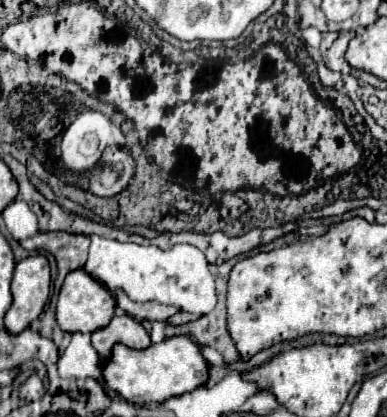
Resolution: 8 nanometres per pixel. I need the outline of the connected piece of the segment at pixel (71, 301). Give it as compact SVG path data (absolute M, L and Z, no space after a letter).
M80 269L68 273L64 279L62 293L58 295L58 303L56 303L56 321L60 329L68 333L94 333L110 323L110 319L114 317L114 307L116 301L108 293L108 289Z

